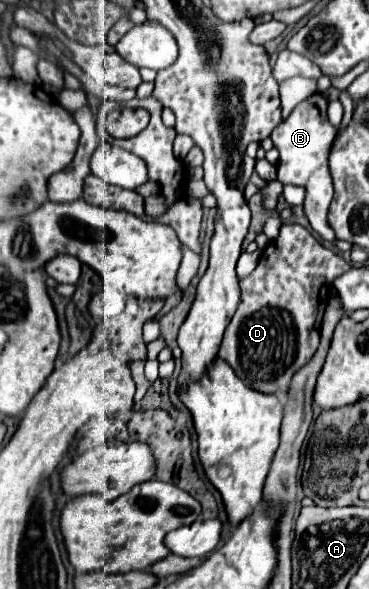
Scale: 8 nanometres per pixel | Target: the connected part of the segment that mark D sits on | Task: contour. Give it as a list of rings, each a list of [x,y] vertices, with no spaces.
[[[282,224],[278,238],[268,242],[262,252],[262,260],[256,270],[240,280],[240,304],[226,328],[220,356],[232,366],[236,376],[256,392],[286,396],[286,388],[298,372],[316,352],[320,340],[320,324],[326,308],[326,296],[332,288],[332,282],[350,270],[350,264],[336,252],[324,248],[304,226],[300,224]]]

